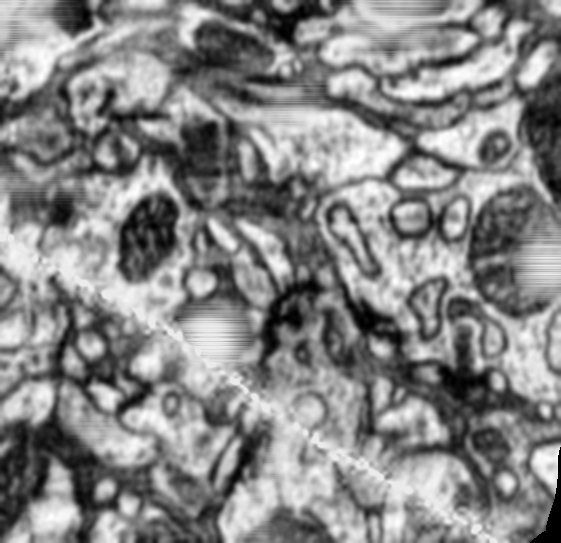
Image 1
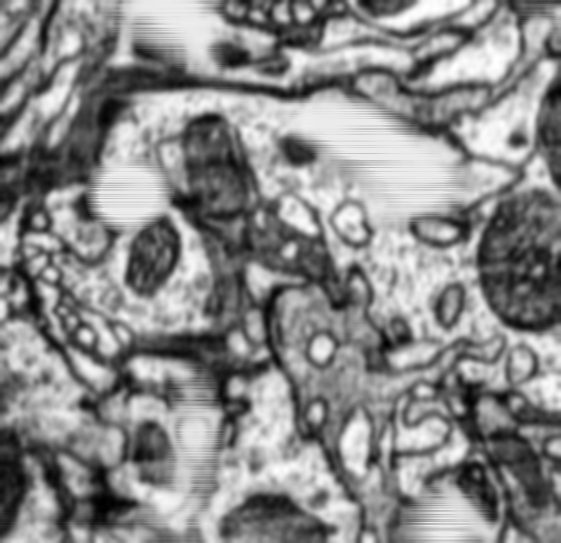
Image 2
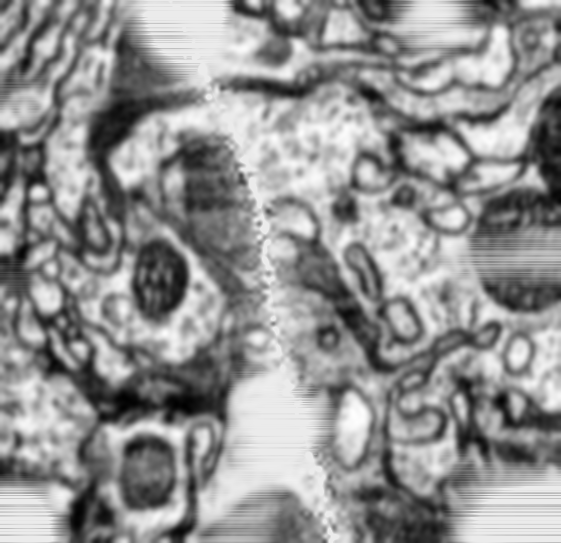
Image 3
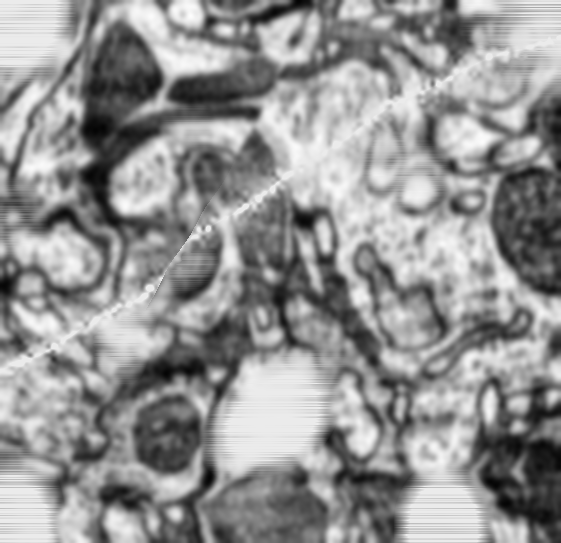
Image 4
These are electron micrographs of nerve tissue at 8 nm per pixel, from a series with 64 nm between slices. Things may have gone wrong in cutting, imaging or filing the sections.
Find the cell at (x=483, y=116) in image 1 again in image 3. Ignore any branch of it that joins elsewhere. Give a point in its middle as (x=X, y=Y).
(x=505, y=137)

